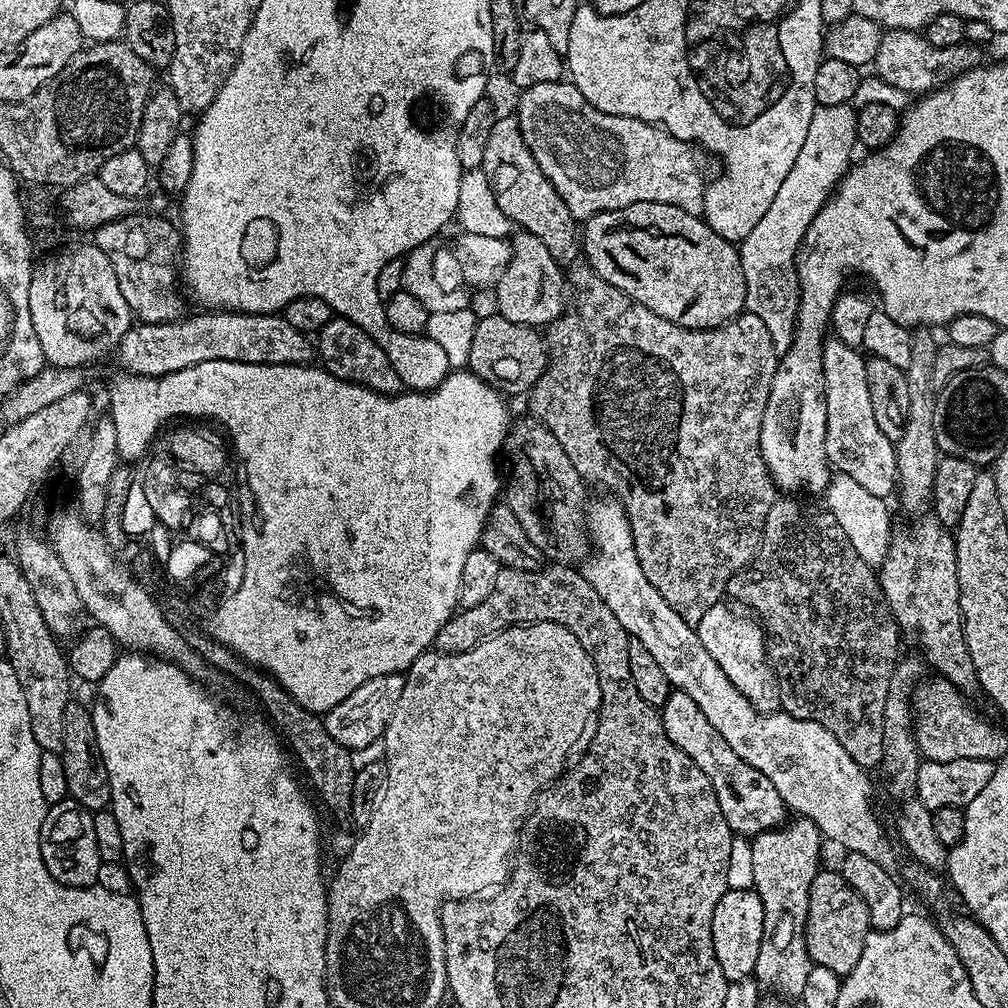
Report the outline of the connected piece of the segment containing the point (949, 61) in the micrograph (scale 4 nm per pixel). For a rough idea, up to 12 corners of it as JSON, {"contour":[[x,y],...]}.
{"contour":[[911,28],[880,43],[880,76],[927,94],[985,63],[972,42],[934,46]]}

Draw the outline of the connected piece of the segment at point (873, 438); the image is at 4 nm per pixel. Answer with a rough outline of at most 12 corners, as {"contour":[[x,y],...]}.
{"contour":[[824,342],[826,454],[839,475],[891,497],[896,445],[882,434],[865,357]]}

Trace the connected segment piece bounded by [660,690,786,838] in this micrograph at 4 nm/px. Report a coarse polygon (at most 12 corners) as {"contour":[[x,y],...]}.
{"contour":[[690,694],[660,712],[670,742],[710,778],[733,834],[785,823],[762,770],[726,746]]}

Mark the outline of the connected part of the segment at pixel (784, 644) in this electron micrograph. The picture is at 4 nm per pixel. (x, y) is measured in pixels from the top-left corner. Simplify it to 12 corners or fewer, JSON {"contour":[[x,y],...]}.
{"contour":[[827,507],[730,578],[781,709],[882,762],[902,633]]}

